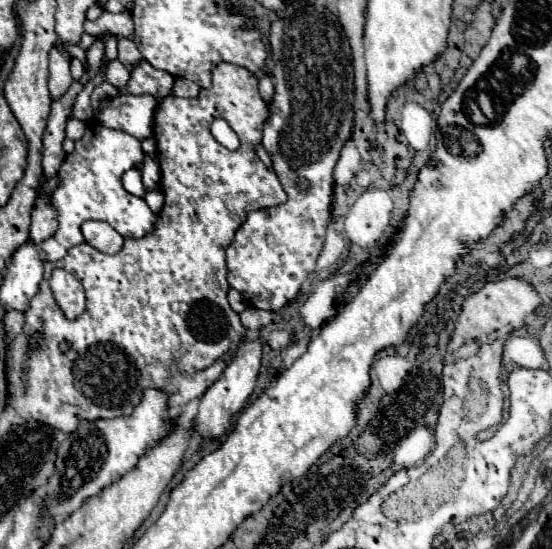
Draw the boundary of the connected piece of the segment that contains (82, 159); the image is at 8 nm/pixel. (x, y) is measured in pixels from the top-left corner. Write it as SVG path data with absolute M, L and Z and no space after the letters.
M90 122L86 128L86 134L76 140L76 148L72 154L66 156L66 160L60 166L58 180L60 184L52 192L52 206L56 208L56 220L58 228L56 232L38 244L40 260L44 262L56 262L66 256L66 252L82 244L82 232L80 226L87 220L102 220L108 222L124 238L144 238L148 232L152 232L156 224L156 214L148 208L144 198L132 196L122 186L122 175L131 168L142 168L144 152L140 148L140 140L124 134L120 130L104 128L98 122Z

